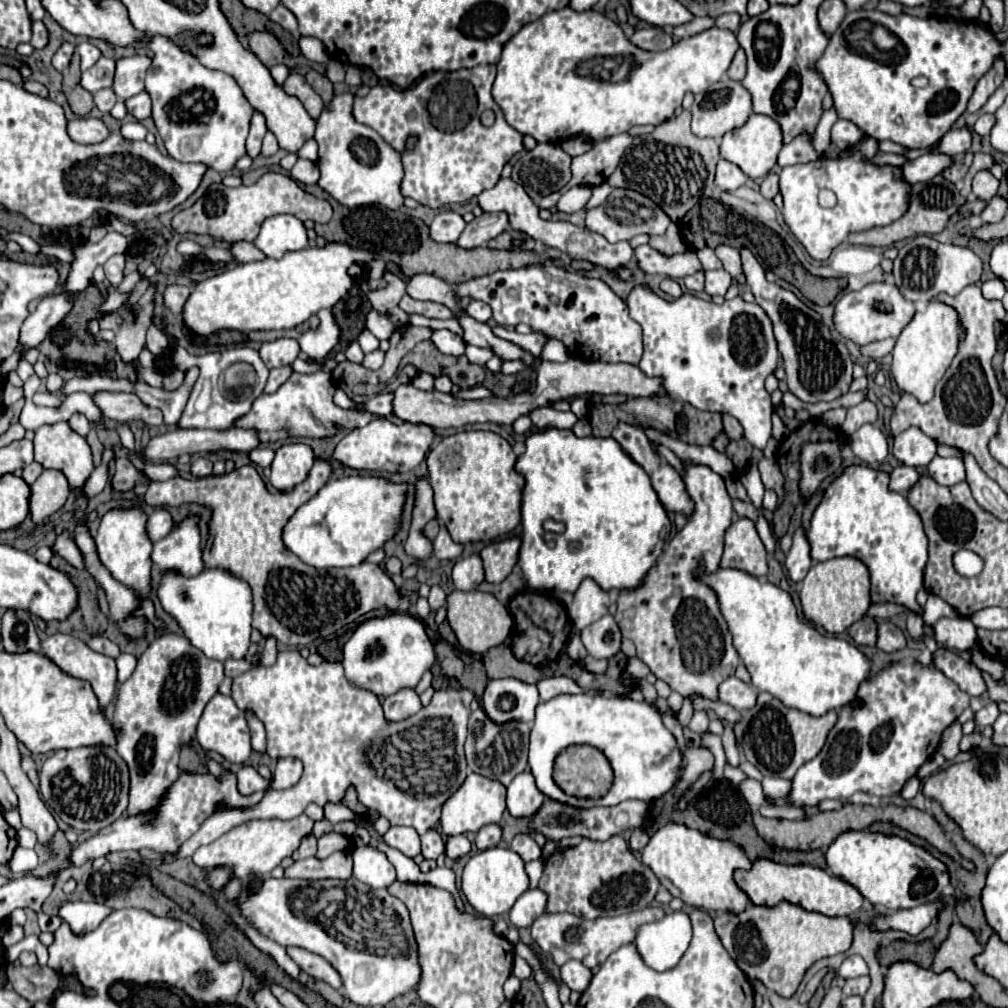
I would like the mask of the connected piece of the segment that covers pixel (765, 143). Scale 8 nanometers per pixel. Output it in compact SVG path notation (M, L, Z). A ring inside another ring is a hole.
M753 113L741 129L733 129L733 131L725 133L725 137L721 141L721 157L739 165L739 169L747 177L761 179L775 167L781 147L783 147L783 135L781 135L779 123L767 115L755 115Z

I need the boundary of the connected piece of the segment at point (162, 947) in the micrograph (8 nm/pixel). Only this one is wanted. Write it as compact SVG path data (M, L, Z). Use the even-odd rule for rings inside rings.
M119 909L113 911L95 931L85 935L75 935L67 923L63 923L55 931L55 943L49 947L49 967L57 973L75 973L79 981L95 991L107 991L115 981L133 981L133 983L169 983L173 987L183 989L193 1001L201 1003L217 1003L227 1001L235 1003L237 993L241 991L243 983L243 969L239 961L227 961L221 963L217 955L213 953L209 939L203 931L197 931L189 927L187 923L171 917L157 917L145 909ZM199 975L205 975L207 981L201 983Z

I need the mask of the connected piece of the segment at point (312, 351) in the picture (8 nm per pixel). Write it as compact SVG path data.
M321 309L317 317L321 319L319 327L305 331L297 341L303 353L315 357L317 361L323 361L327 353L339 343L339 325L335 323L331 309Z

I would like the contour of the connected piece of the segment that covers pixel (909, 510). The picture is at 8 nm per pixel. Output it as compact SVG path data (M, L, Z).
M853 465L845 469L845 473L835 479L823 495L823 501L813 513L811 527L807 531L811 543L813 561L829 561L833 557L851 555L863 561L871 575L871 601L873 603L899 603L915 613L921 607L915 601L917 591L923 587L923 569L927 563L927 535L923 531L923 523L919 513L905 501L905 495L889 491L889 475L883 471L875 471L871 467Z

